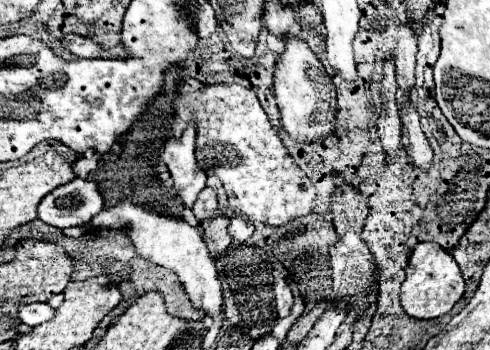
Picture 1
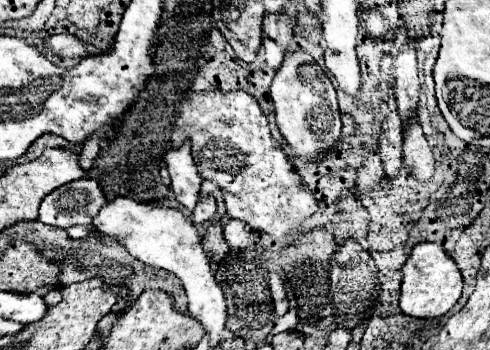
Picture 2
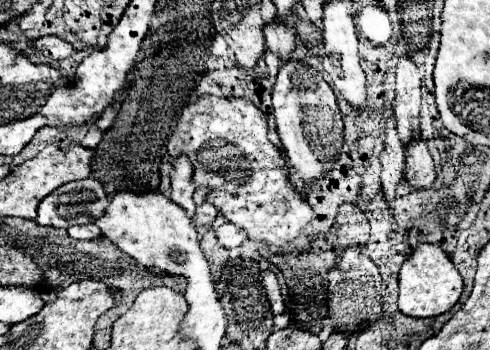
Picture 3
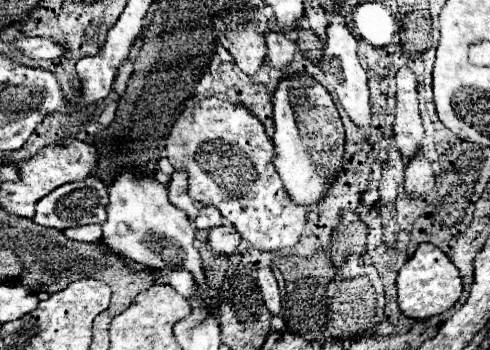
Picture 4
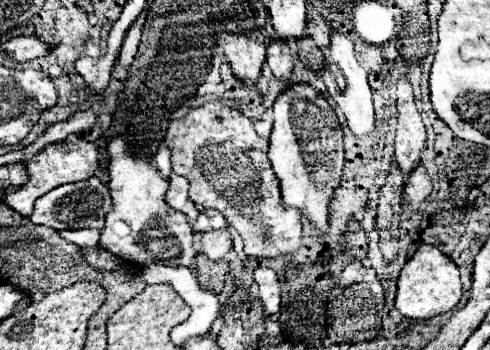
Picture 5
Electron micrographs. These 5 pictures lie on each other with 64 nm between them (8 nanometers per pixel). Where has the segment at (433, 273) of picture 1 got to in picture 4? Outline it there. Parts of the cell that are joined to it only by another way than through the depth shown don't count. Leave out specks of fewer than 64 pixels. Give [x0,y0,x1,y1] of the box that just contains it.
[398,244,462,320]

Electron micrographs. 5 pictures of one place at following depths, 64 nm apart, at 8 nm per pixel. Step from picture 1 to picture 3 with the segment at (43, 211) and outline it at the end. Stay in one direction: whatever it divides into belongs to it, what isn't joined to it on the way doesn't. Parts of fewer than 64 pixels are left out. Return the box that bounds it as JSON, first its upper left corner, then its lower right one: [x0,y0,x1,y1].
[36,178,108,228]

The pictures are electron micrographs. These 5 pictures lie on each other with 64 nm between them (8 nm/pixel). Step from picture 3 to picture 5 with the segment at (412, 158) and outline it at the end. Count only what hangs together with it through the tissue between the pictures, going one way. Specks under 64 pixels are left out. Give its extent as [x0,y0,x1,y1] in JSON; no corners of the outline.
[404,166,432,210]

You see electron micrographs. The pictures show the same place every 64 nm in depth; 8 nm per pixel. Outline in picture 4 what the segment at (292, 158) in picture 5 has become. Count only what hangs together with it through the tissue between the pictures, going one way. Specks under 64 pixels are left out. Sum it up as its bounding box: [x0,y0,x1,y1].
[272,74,344,210]

